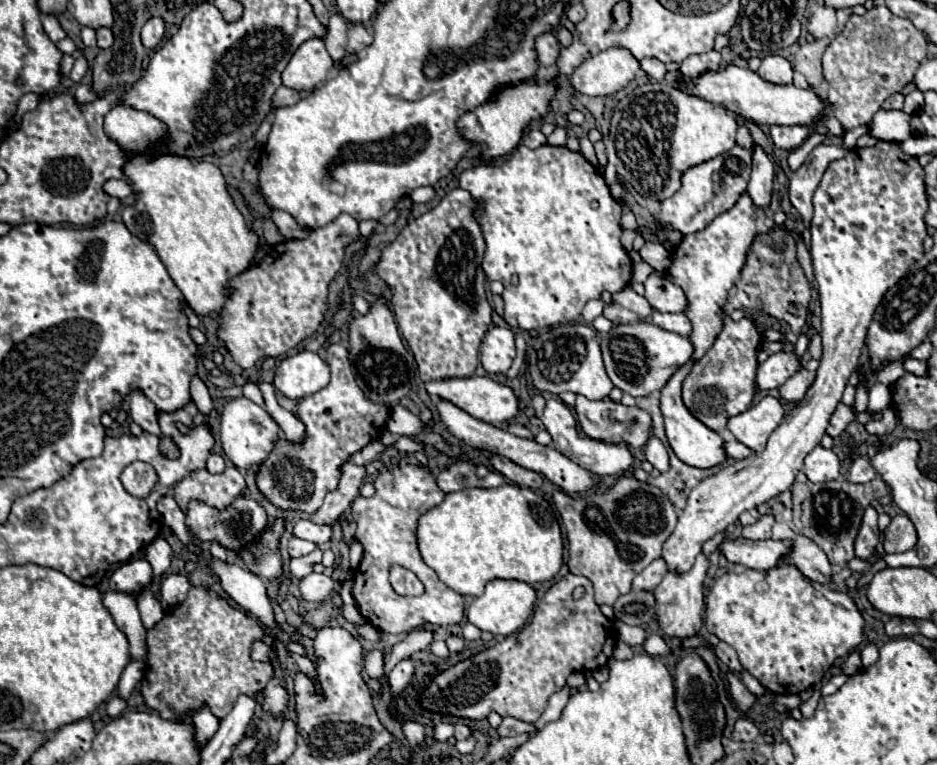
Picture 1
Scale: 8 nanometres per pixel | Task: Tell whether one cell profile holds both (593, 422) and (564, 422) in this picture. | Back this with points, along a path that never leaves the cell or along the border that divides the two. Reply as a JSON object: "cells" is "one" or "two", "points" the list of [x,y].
{"cells":"two","points":[[573,409],[578,426],[587,437],[595,441],[604,441],[615,445],[627,445],[634,452]]}

